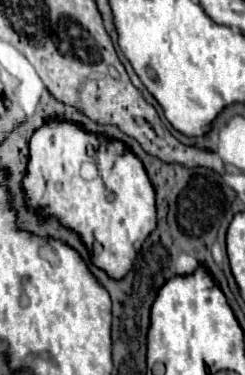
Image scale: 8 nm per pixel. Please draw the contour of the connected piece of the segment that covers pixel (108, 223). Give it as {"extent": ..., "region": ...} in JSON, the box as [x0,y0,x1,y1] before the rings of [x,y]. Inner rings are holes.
{"extent":[22,117,156,277],"region":[[[46,117],[44,125],[38,127],[30,139],[28,175],[22,185],[28,203],[40,215],[60,219],[68,229],[82,237],[84,245],[92,251],[92,261],[96,267],[104,269],[110,277],[124,277],[124,273],[128,273],[128,265],[132,265],[132,257],[136,257],[136,249],[140,249],[144,237],[156,229],[156,193],[142,161],[122,141],[106,141],[106,151],[100,151],[102,141],[102,135],[86,131],[80,123]],[[86,163],[96,165],[98,173],[94,179],[82,177],[82,167]]]}

